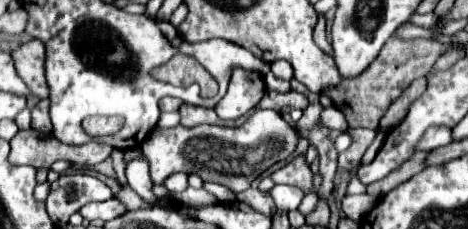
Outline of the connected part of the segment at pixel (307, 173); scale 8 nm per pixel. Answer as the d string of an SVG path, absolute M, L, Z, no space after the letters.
M298 155L296 159L292 159L286 167L274 171L270 175L270 179L280 185L280 183L286 183L286 185L298 185L304 189L304 193L310 191L312 187L312 171L306 163L306 155Z

